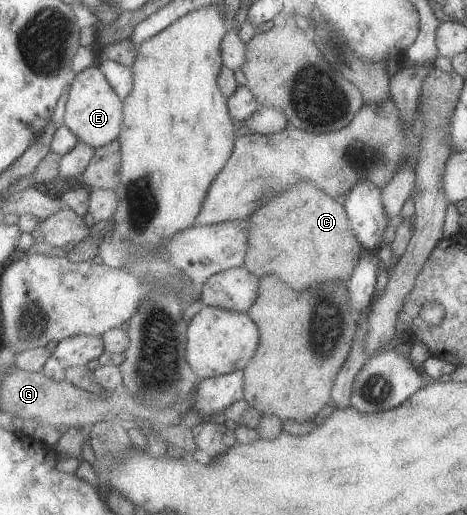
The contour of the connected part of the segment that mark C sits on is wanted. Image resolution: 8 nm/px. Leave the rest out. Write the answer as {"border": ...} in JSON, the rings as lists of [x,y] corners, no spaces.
{"border":[[[300,180],[292,188],[274,194],[247,218],[249,239],[245,269],[259,279],[267,274],[282,277],[294,290],[306,290],[321,282],[336,281],[348,285],[356,265],[366,253],[352,228],[345,205],[325,193],[313,180]]]}

